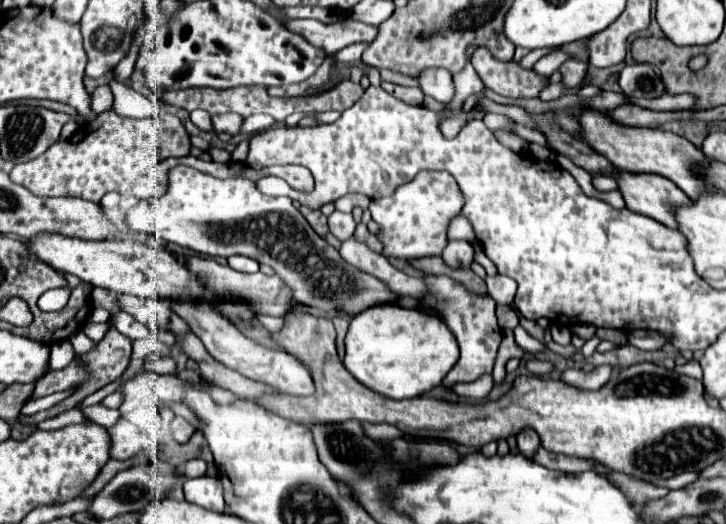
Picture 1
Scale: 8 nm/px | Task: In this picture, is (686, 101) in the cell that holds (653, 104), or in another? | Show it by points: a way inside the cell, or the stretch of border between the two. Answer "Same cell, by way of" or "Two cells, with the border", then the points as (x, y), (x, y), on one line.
Same cell, by way of (669, 103)

